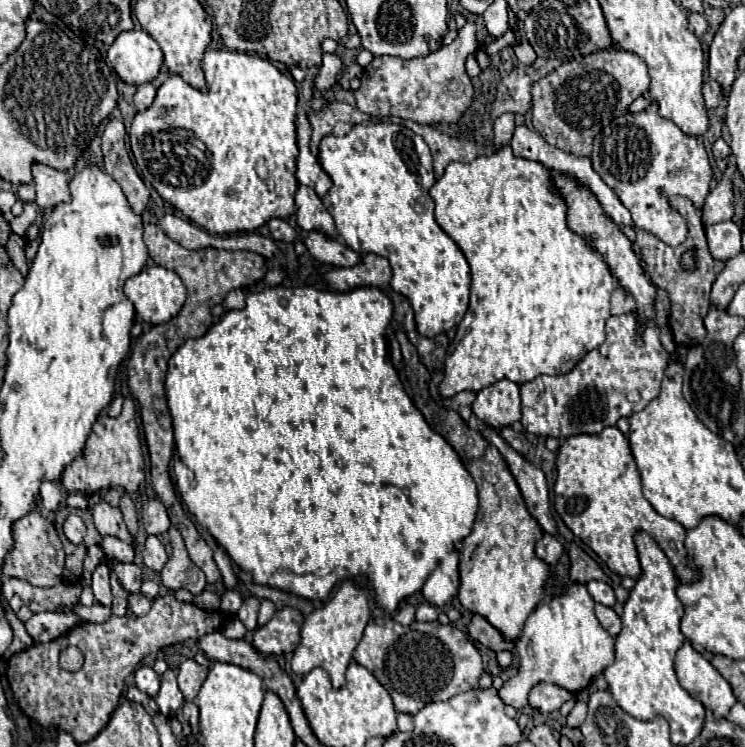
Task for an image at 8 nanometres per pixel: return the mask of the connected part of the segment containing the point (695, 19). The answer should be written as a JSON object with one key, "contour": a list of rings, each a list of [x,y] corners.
{"contour":[[[689,14],[689,30],[691,30],[697,38],[701,38],[701,36],[705,34],[705,30],[707,30],[707,20],[705,20],[705,16],[703,16],[703,14]]]}

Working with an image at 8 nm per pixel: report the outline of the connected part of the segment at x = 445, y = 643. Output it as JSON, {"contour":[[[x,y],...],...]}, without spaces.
{"contour":[[[389,616],[373,618],[353,652],[353,658],[355,656],[391,694],[395,710],[407,714],[417,714],[429,702],[449,700],[459,692],[473,690],[483,674],[481,654],[467,634],[453,626],[443,626],[437,620],[415,620],[411,626],[401,626]]]}

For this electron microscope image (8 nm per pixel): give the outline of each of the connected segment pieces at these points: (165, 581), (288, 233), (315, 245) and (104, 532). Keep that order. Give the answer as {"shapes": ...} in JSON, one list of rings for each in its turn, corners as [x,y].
{"shapes":[[[[175,526],[169,528],[169,544],[173,548],[173,556],[161,570],[161,584],[169,590],[187,588],[193,596],[199,596],[205,590],[205,574],[191,562],[183,538]]],[[[279,218],[269,220],[269,232],[275,240],[283,240],[283,242],[293,242],[297,238],[295,230],[285,220],[279,220]]],[[[315,230],[309,232],[303,242],[305,242],[307,250],[311,252],[311,256],[321,264],[329,264],[329,266],[335,266],[335,268],[339,268],[339,266],[341,268],[351,268],[351,266],[355,266],[363,260],[361,254],[353,252],[341,240],[325,238],[323,234],[319,234]]],[[[101,500],[93,506],[91,512],[93,512],[93,522],[95,522],[101,536],[115,536],[115,538],[125,540],[129,544],[133,542],[133,536],[127,532],[125,522],[123,522],[123,514],[119,508],[109,506],[105,500]]]]}

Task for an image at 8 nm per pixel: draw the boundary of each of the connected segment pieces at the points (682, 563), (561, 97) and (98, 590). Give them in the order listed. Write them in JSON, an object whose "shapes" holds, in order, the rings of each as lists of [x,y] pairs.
{"shapes":[[[[607,426],[599,434],[577,434],[559,446],[555,510],[567,528],[581,538],[607,566],[619,576],[637,578],[641,574],[633,534],[647,530],[671,560],[681,582],[695,580],[695,572],[687,566],[687,550],[683,546],[685,528],[653,510],[641,492],[641,476],[629,448],[629,440],[617,426]]],[[[619,48],[597,50],[583,60],[563,62],[559,68],[533,84],[531,120],[535,130],[551,146],[571,154],[589,156],[593,150],[593,138],[603,128],[603,120],[609,122],[623,116],[629,110],[629,104],[647,94],[647,90],[647,64],[637,54]]],[[[99,564],[93,572],[93,582],[91,582],[95,600],[111,606],[111,586],[109,586],[109,566],[107,564]]]]}

